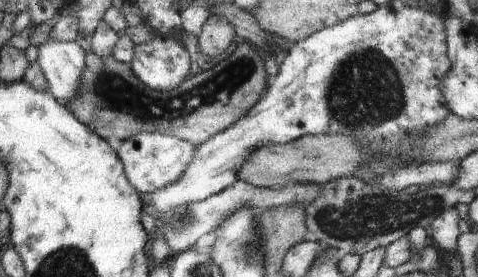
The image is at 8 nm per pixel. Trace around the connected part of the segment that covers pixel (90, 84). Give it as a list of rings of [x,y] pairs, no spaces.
[[[239,43],[237,49],[225,57],[220,63],[216,63],[210,69],[199,74],[189,76],[181,82],[174,90],[167,92],[151,89],[143,84],[135,75],[130,64],[119,63],[113,56],[107,57],[107,81],[109,81],[109,105],[105,109],[105,59],[99,59],[95,52],[89,51],[85,54],[85,69],[81,79],[81,95],[71,101],[64,102],[75,115],[85,124],[89,124],[95,132],[103,139],[117,137],[117,139],[133,138],[141,132],[157,132],[163,135],[172,135],[182,140],[187,140],[196,147],[213,137],[219,131],[226,130],[233,123],[246,115],[247,111],[253,109],[261,101],[261,91],[269,85],[269,78],[264,69],[264,61],[259,51],[250,43]]]

